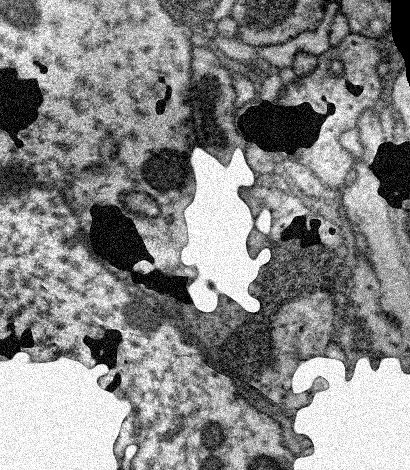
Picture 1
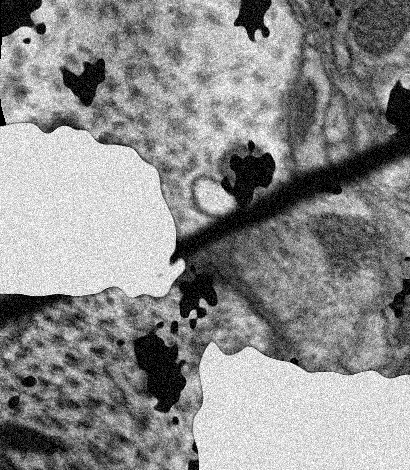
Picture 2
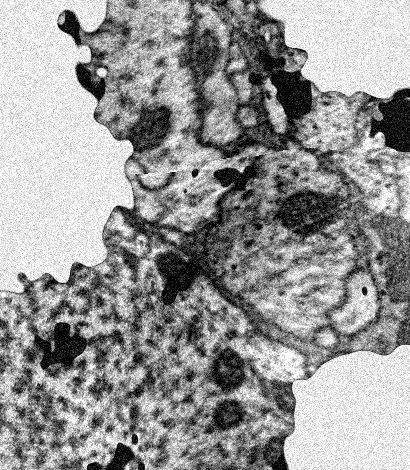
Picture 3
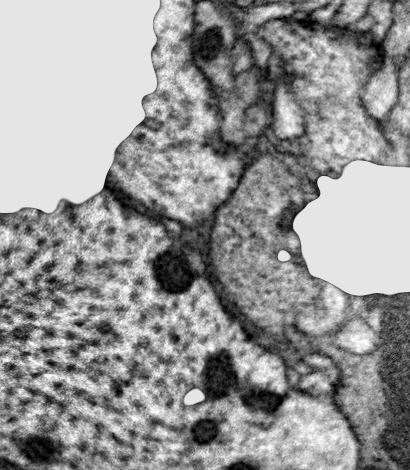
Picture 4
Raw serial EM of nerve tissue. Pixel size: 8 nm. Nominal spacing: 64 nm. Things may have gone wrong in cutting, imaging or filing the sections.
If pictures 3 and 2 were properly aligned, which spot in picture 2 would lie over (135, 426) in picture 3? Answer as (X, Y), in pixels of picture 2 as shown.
(146, 423)

